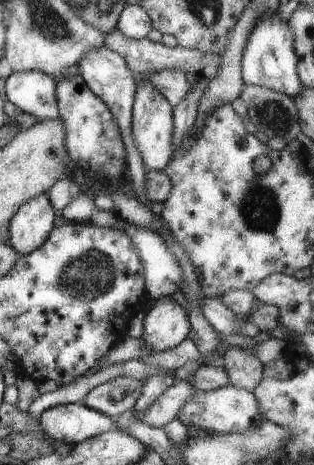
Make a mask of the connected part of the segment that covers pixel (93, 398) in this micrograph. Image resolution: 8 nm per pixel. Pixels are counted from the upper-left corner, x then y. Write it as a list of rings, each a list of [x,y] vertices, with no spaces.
[[[114,378],[96,386],[82,399],[82,403],[114,418],[125,411],[132,411],[136,400],[140,397],[142,386],[140,380]]]

